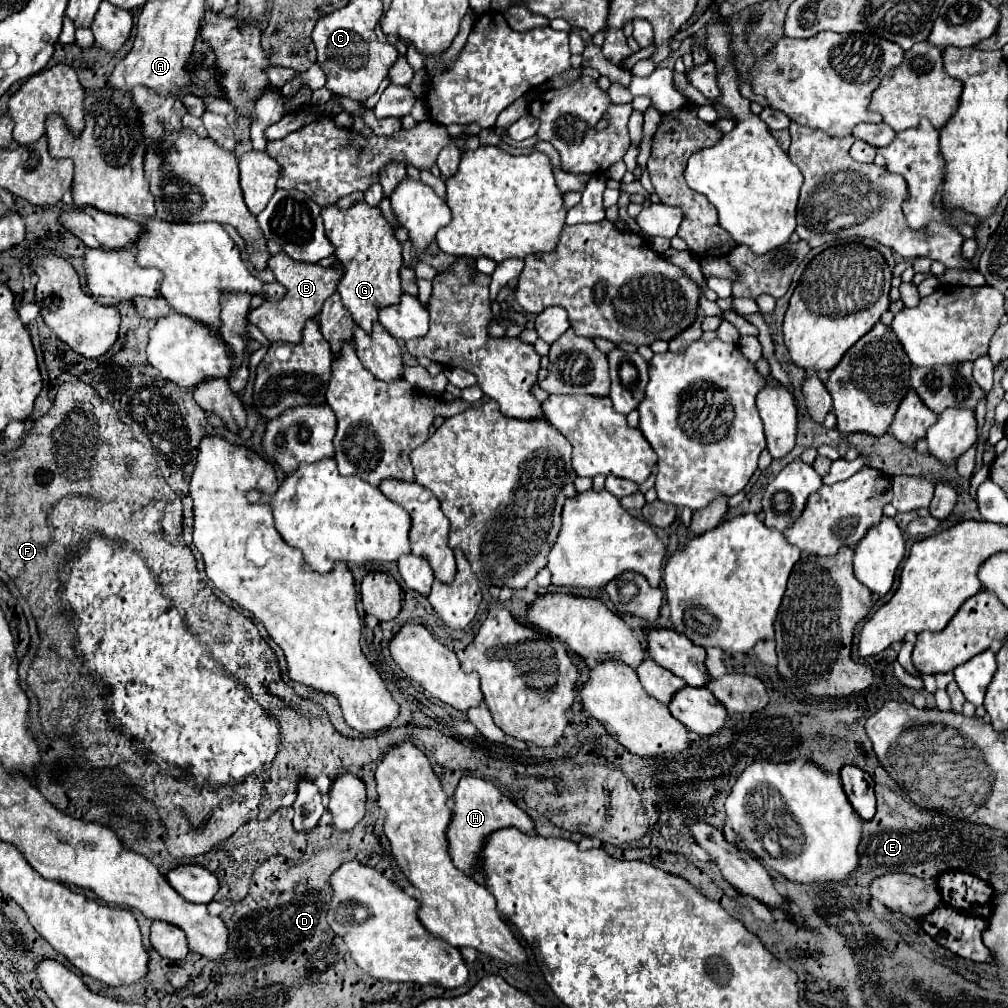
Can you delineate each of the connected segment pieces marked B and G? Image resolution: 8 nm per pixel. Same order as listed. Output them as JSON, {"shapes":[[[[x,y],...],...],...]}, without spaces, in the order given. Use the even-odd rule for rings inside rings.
{"shapes":[[[[284,251],[268,259],[268,267],[276,275],[276,281],[286,287],[286,295],[280,301],[264,301],[260,307],[252,309],[248,313],[248,321],[256,325],[264,337],[274,343],[274,341],[284,341],[284,343],[298,343],[302,339],[302,329],[308,319],[312,319],[324,305],[324,301],[336,291],[336,285],[342,277],[342,269],[334,267],[322,267],[316,263],[300,263],[290,259]]],[[[358,201],[348,209],[340,209],[336,205],[328,205],[322,209],[322,219],[324,219],[324,227],[326,227],[326,235],[330,239],[330,243],[336,247],[334,255],[340,259],[340,263],[346,267],[346,275],[344,281],[340,283],[340,297],[344,307],[352,313],[354,323],[366,331],[372,329],[372,323],[378,319],[378,307],[386,307],[386,305],[394,305],[400,301],[402,289],[400,289],[400,277],[398,271],[402,267],[402,245],[396,241],[394,237],[394,229],[392,225],[384,219],[380,207],[370,207],[366,201]],[[360,261],[378,261],[374,265],[374,269],[360,269]]]]}

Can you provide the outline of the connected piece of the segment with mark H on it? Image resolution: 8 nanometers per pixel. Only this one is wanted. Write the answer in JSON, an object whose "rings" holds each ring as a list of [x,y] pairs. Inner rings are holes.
{"rings":[[[466,775],[460,779],[458,789],[452,797],[452,823],[448,827],[448,841],[450,841],[450,857],[454,861],[454,867],[464,871],[466,875],[474,877],[474,879],[482,879],[484,871],[480,865],[480,853],[482,847],[486,843],[486,839],[504,827],[516,827],[522,833],[532,833],[534,831],[534,821],[518,807],[514,805],[506,795],[502,795],[502,791],[486,781],[486,779],[478,779],[472,775]]]}

